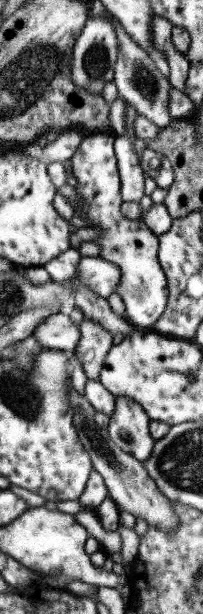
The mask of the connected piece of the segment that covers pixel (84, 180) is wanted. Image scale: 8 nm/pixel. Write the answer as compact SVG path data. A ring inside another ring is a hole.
M95 132L93 134L87 134L83 137L83 139L80 141L80 144L77 146L77 149L75 152L73 152L73 155L69 158L68 164L68 170L72 173L72 177L74 177L73 182L73 190L75 190L75 194L79 196L79 198L83 199L83 202L85 202L85 205L83 205L83 208L75 208L73 203L71 203L72 208L74 209L75 216L79 216L80 218L87 218L89 221L89 225L87 227L91 228L97 228L101 229L102 233L93 239L93 242L97 243L99 246L99 258L103 258L115 265L117 265L117 268L119 268L119 283L115 285L115 293L119 295L121 298L123 305L124 305L124 313L123 318L131 324L133 327L142 328L142 329L149 329L151 325L157 321L157 317L160 313L163 313L163 310L165 309L165 305L167 303L167 288L166 288L166 277L163 273L163 270L161 269L161 266L159 265L159 262L157 261L157 248L158 248L158 239L157 236L145 225L144 221L139 220L129 220L123 218L119 213L119 206L121 205L122 198L119 193L120 183L119 183L119 177L118 177L118 169L116 168L116 157L114 155L113 151L113 142L114 142L114 135L111 134L111 132Z

